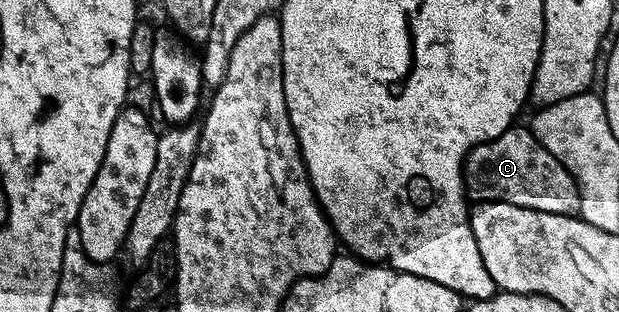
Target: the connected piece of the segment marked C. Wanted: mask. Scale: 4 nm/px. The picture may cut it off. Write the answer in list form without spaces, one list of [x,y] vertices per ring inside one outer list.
[[[513,125],[498,137],[479,143],[464,160],[465,192],[475,202],[501,202],[556,215],[577,214],[580,191],[564,165],[532,136],[527,126]]]

